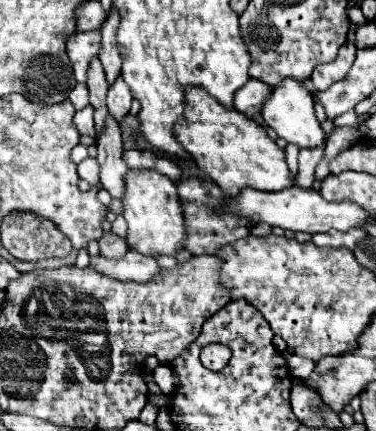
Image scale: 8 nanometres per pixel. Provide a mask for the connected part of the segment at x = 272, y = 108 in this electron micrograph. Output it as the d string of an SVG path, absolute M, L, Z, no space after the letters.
M288 77L272 87L270 97L262 105L262 117L264 117L264 123L278 133L278 137L286 139L288 143L296 143L298 147L316 147L326 137L314 115L312 93L300 81L296 81L292 77Z

